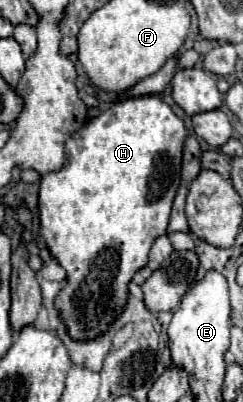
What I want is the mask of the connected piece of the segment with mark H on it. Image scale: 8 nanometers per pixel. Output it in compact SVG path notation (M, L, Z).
M139 96L139 98L127 98L121 102L115 102L113 106L109 106L107 110L103 110L99 116L87 120L87 124L77 130L65 146L67 152L67 160L63 164L63 168L59 172L49 172L45 176L41 176L41 188L39 188L39 236L45 240L51 256L59 262L59 266L63 270L67 270L67 278L65 278L65 286L61 288L61 292L55 298L55 308L59 310L59 318L63 320L67 334L73 340L95 340L99 336L103 336L109 330L109 324L113 324L125 310L127 306L127 298L129 298L129 282L133 278L133 274L139 268L147 266L147 254L153 246L153 242L167 234L167 224L169 224L169 214L171 214L171 204L175 198L175 192L179 188L181 182L181 150L183 150L183 140L187 136L187 128L183 126L183 120L179 120L173 110L159 100L157 96Z

